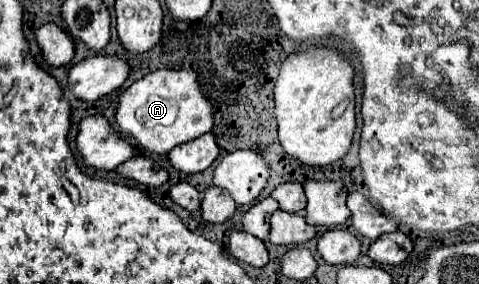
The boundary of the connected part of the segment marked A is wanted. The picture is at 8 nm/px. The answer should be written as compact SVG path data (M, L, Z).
M156 70L136 80L120 96L116 120L124 136L136 138L140 146L156 154L166 154L174 146L190 142L214 126L214 110L202 94L198 74L192 70Z

